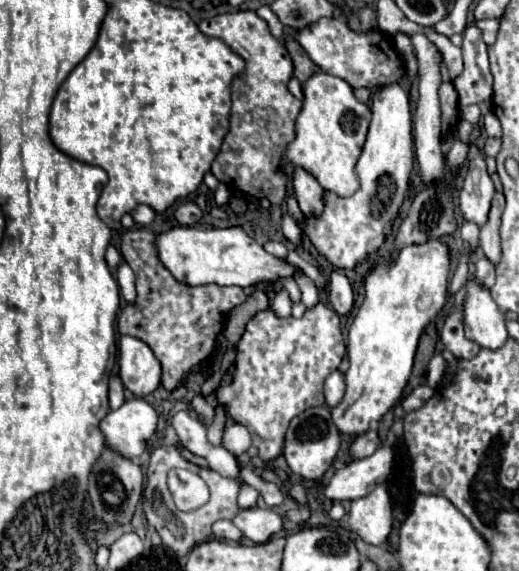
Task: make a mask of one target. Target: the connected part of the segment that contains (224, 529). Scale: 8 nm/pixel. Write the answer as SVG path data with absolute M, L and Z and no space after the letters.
M218 520L212 524L212 534L216 540L232 540L238 542L242 538L240 530L230 520Z

